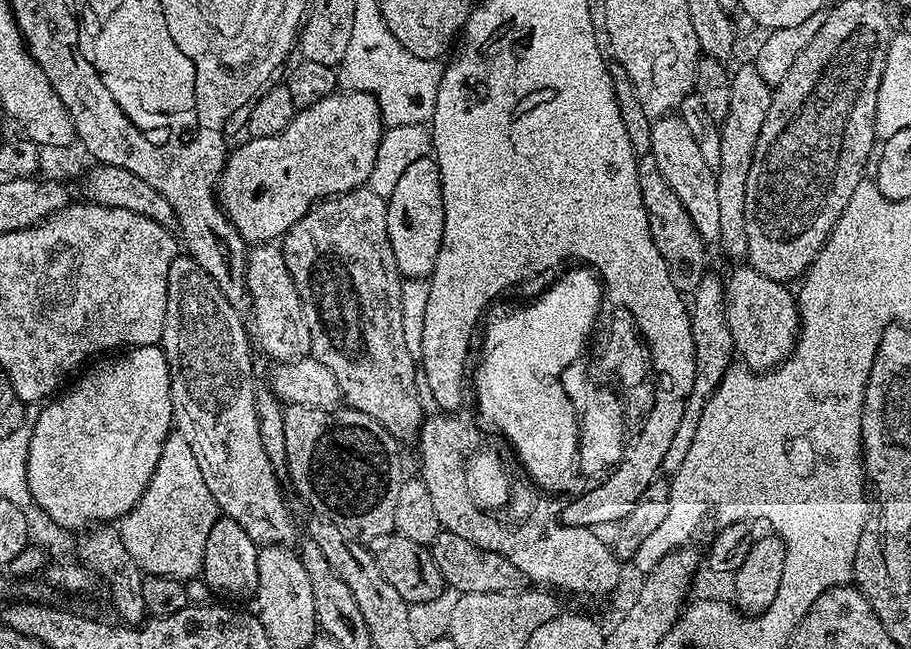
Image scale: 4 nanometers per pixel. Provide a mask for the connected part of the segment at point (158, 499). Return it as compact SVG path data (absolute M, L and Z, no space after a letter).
M175 430L165 438L161 457L140 500L123 516L118 531L141 573L185 582L201 575L204 543L218 517L218 509L210 490L206 490L206 478L198 470L190 445Z

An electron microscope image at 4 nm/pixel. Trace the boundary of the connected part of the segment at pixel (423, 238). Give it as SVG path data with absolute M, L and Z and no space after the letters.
M432 156L418 158L402 173L402 179L394 194L390 194L386 226L390 234L390 246L394 250L394 262L398 266L401 277L431 277L434 262L438 262L438 250L442 246L442 230L444 229L444 199L442 198L442 182L440 171Z

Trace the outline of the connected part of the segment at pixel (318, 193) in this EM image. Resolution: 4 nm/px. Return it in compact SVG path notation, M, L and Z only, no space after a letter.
M337 90L331 96L322 98L322 102L314 102L314 106L299 109L286 130L279 134L270 134L266 138L248 138L241 148L233 147L220 172L218 199L228 221L238 226L245 245L279 241L279 236L281 239L287 234L290 226L294 226L298 218L306 215L320 201L367 185L385 127L374 97L365 92Z

